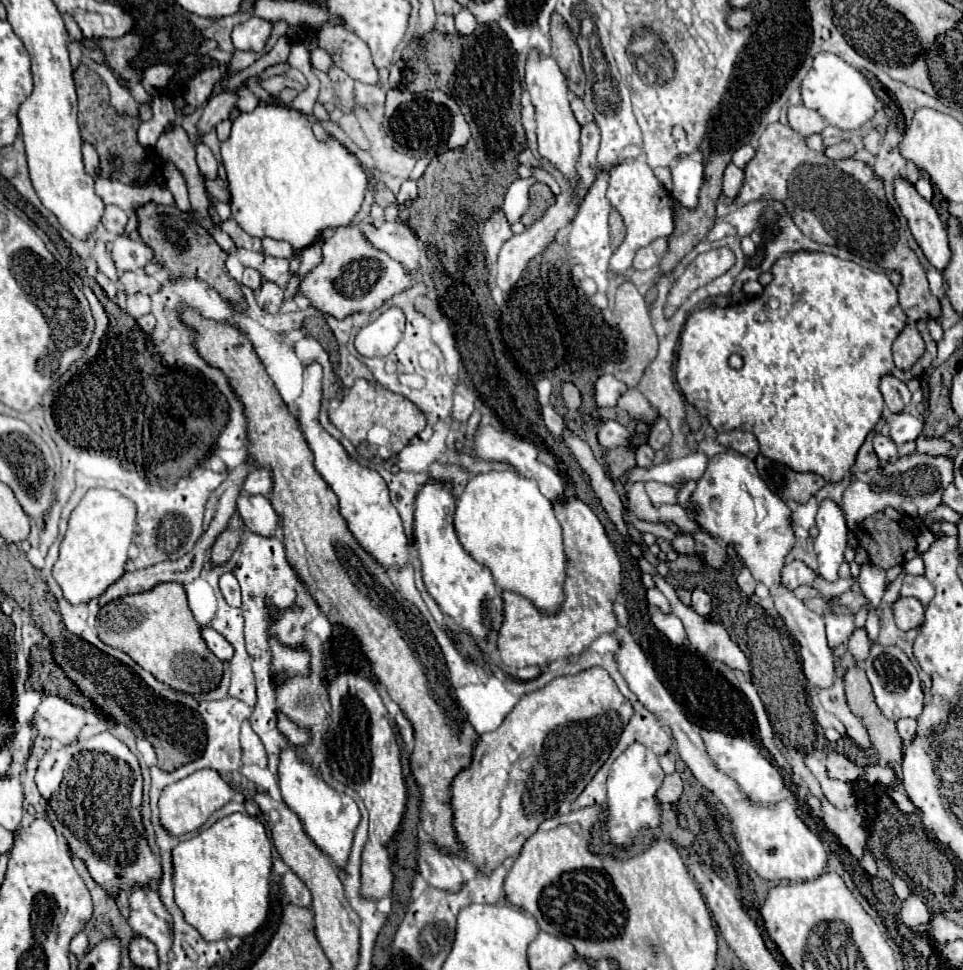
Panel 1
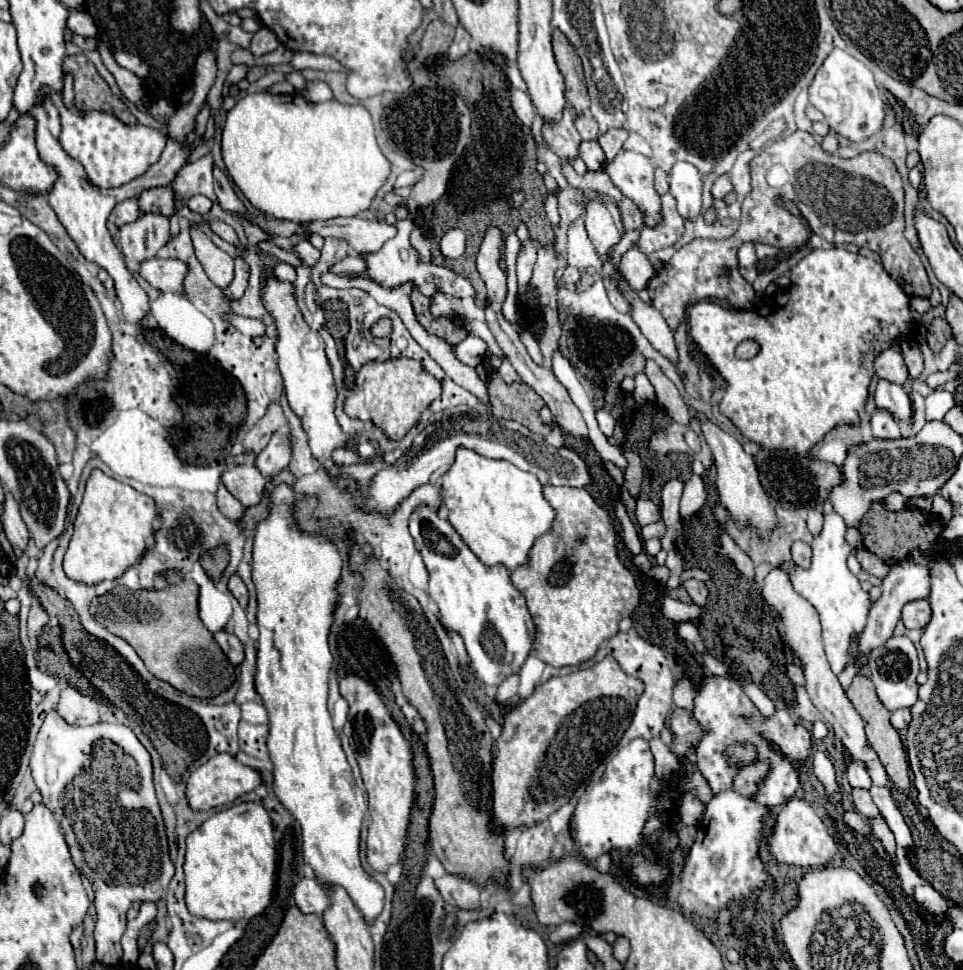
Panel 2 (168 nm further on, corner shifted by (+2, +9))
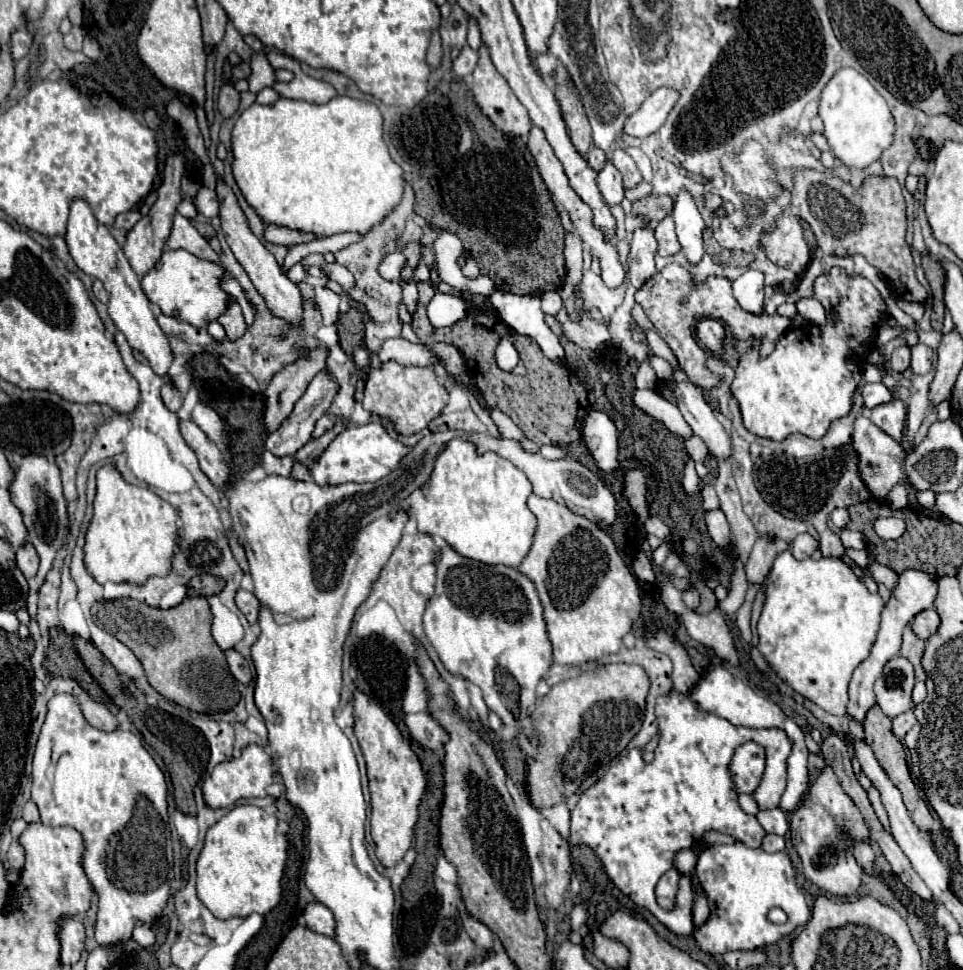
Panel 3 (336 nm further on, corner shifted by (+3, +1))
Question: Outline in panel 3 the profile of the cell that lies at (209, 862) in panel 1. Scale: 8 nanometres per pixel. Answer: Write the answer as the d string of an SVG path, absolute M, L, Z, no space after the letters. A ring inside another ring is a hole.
M237 805L209 827L205 847L197 861L197 895L205 907L219 919L247 917L251 913L269 913L281 899L283 871L287 863L287 837L277 833L277 817L255 805Z

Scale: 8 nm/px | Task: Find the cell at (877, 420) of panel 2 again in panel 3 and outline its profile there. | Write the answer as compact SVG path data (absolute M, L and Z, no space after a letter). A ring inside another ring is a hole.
M893 395L893 401L877 405L871 411L871 421L877 427L881 427L885 433L889 433L893 439L899 441L903 433L903 425L905 425L905 415L907 415L907 409L905 409L903 399Z

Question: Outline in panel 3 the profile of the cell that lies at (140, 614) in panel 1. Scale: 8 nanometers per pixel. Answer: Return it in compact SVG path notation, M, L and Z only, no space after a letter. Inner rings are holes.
M187 597L173 609L153 609L133 599L99 601L91 607L95 625L125 643L141 661L149 683L157 693L195 713L231 711L241 693L229 673L225 653L217 649L211 635L211 607L205 597Z

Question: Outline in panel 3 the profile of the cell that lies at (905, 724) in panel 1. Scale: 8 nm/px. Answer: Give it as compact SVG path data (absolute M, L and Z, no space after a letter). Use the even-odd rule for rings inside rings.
M913 709L897 715L897 717L893 719L893 733L895 733L895 737L903 739L905 733L915 725L915 721L917 721L917 719L915 719L915 715L913 715Z

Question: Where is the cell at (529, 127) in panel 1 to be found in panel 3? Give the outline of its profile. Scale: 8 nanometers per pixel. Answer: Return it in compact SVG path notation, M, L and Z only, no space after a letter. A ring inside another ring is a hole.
M481 43L481 47L479 47L477 53L479 53L479 63L477 63L475 71L473 71L473 87L471 87L473 99L475 99L477 107L481 109L481 113L483 113L485 117L489 117L489 119L493 121L493 125L495 125L501 133L505 133L505 135L515 135L515 137L525 137L525 135L529 133L529 129L531 129L531 119L529 119L527 109L519 103L519 99L517 99L515 93L511 91L509 83L505 81L505 77L501 77L501 75L497 73L497 69L493 67L487 45Z

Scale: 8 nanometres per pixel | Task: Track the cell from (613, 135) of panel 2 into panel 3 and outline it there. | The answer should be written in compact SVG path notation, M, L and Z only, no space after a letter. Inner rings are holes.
M659 87L655 89L643 105L627 119L625 133L633 137L649 137L665 123L669 111L679 101L679 91L671 87Z

